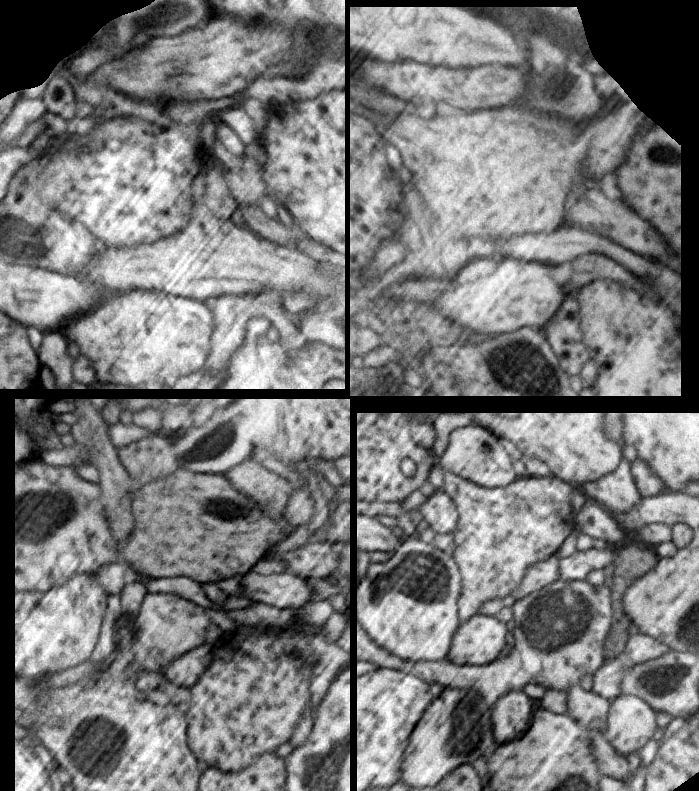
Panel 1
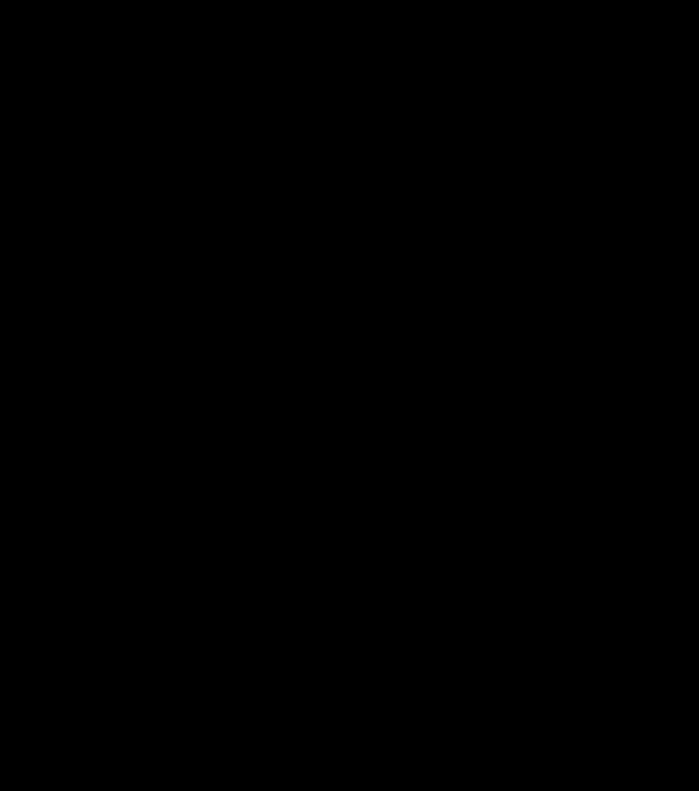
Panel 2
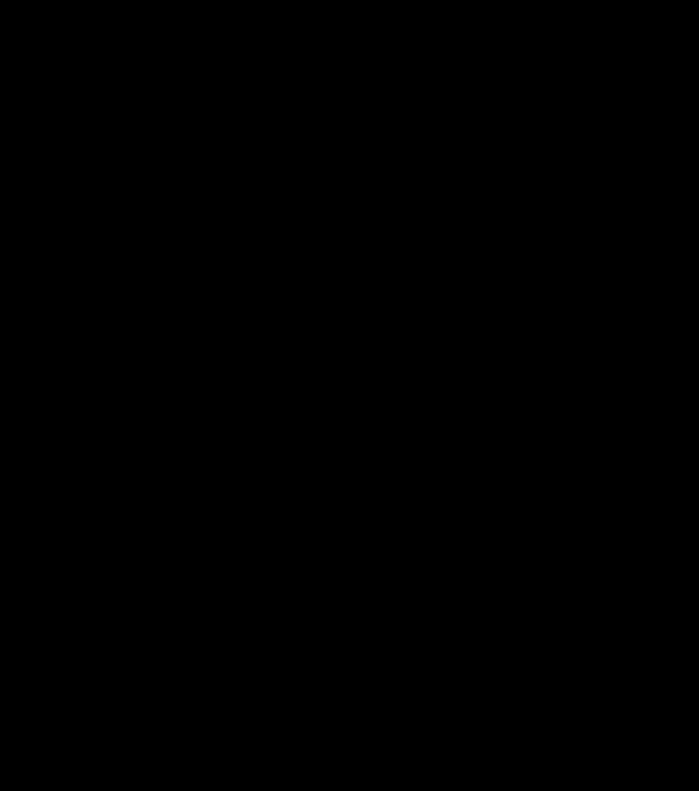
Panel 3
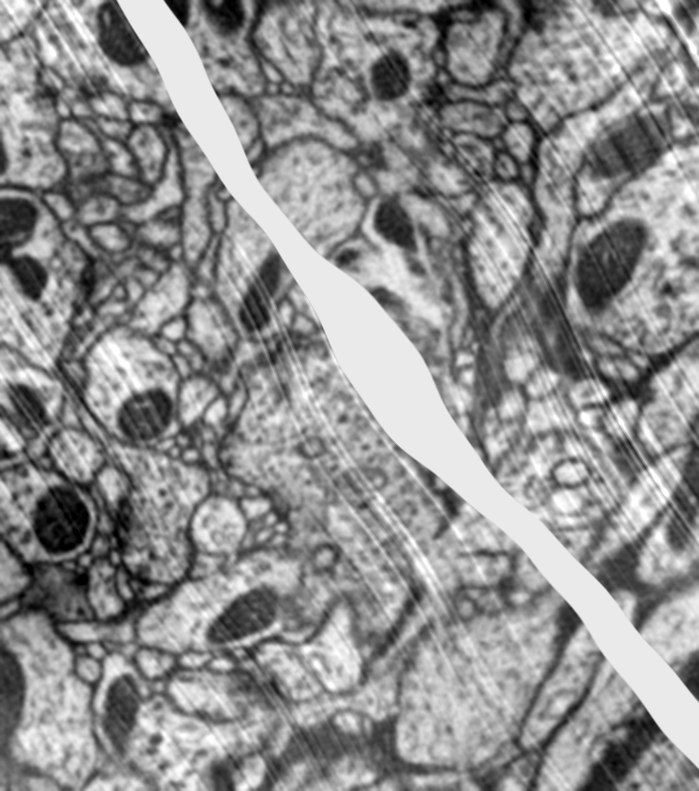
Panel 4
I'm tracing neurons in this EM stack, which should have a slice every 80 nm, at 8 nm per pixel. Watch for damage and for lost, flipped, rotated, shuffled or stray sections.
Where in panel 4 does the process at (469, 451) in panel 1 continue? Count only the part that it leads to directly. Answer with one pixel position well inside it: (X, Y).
(218, 526)

